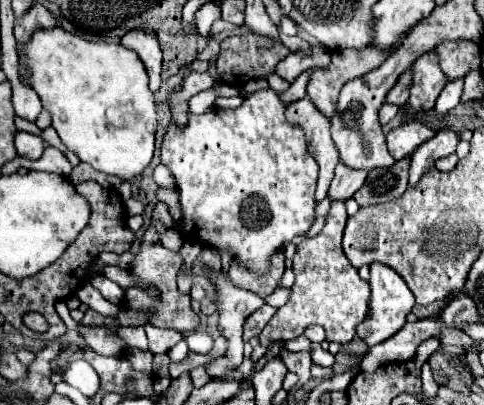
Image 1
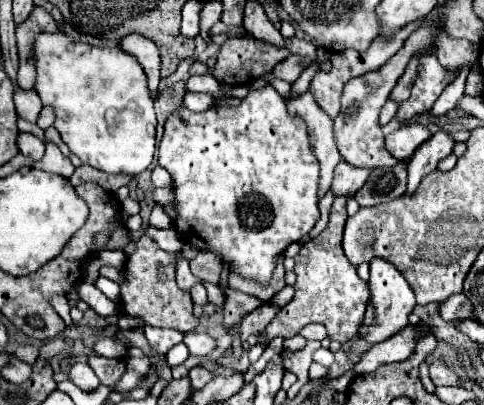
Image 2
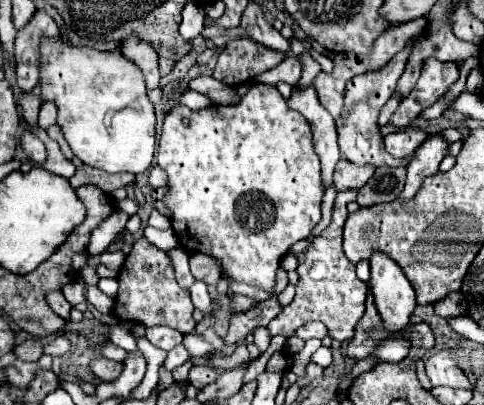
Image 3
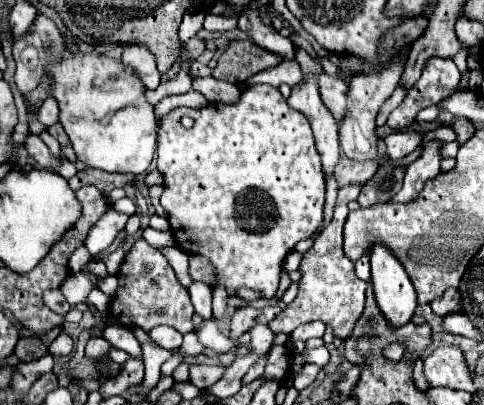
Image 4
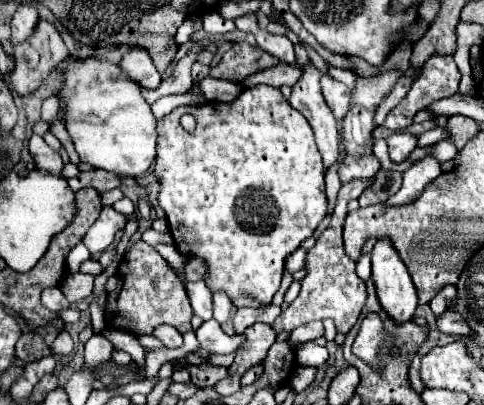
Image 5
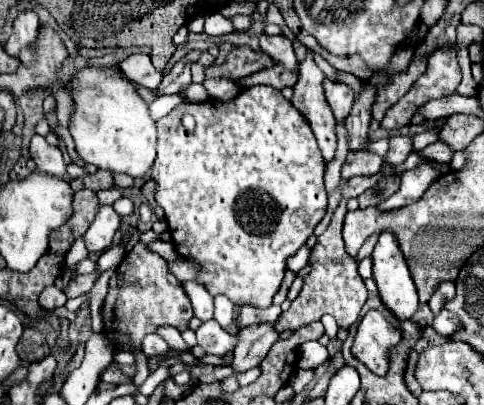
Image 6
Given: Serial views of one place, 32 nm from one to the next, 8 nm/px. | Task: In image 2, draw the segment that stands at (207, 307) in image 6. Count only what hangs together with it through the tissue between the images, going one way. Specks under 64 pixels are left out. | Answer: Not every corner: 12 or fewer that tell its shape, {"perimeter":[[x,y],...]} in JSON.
{"perimeter":[[194,284],[190,294],[194,304],[206,306],[208,296],[204,284]]}

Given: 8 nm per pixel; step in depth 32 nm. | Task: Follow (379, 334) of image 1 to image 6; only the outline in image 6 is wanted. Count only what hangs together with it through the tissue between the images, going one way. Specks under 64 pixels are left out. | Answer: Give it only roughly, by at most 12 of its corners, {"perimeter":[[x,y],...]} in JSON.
{"perimeter":[[382,232],[372,252],[382,302],[400,318],[418,310],[418,292],[400,244]]}

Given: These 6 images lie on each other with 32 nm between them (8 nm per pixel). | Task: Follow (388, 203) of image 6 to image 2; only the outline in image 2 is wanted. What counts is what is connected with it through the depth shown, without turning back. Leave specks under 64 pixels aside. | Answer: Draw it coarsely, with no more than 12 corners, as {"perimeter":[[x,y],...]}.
{"perimeter":[[436,132],[408,162],[406,194],[452,152],[454,140]]}

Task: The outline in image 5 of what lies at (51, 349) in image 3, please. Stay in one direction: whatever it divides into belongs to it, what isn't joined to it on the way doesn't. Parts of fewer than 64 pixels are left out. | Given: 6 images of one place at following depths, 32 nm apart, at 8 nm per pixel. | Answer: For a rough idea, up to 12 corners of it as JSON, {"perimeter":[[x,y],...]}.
{"perimeter":[[62,328],[52,344],[52,352],[70,354],[74,342]]}

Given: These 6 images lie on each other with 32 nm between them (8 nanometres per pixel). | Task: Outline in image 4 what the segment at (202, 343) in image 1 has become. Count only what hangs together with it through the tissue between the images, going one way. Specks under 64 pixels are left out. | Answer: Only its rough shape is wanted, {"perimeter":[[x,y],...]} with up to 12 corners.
{"perimeter":[[194,332],[184,334],[178,350],[184,356],[196,356],[204,350]]}

